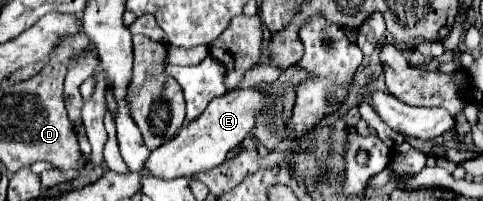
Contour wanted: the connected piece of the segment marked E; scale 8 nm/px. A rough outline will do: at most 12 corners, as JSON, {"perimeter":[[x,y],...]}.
{"perimeter":[[256,90],[214,98],[150,154],[164,180],[212,170],[272,108]]}

